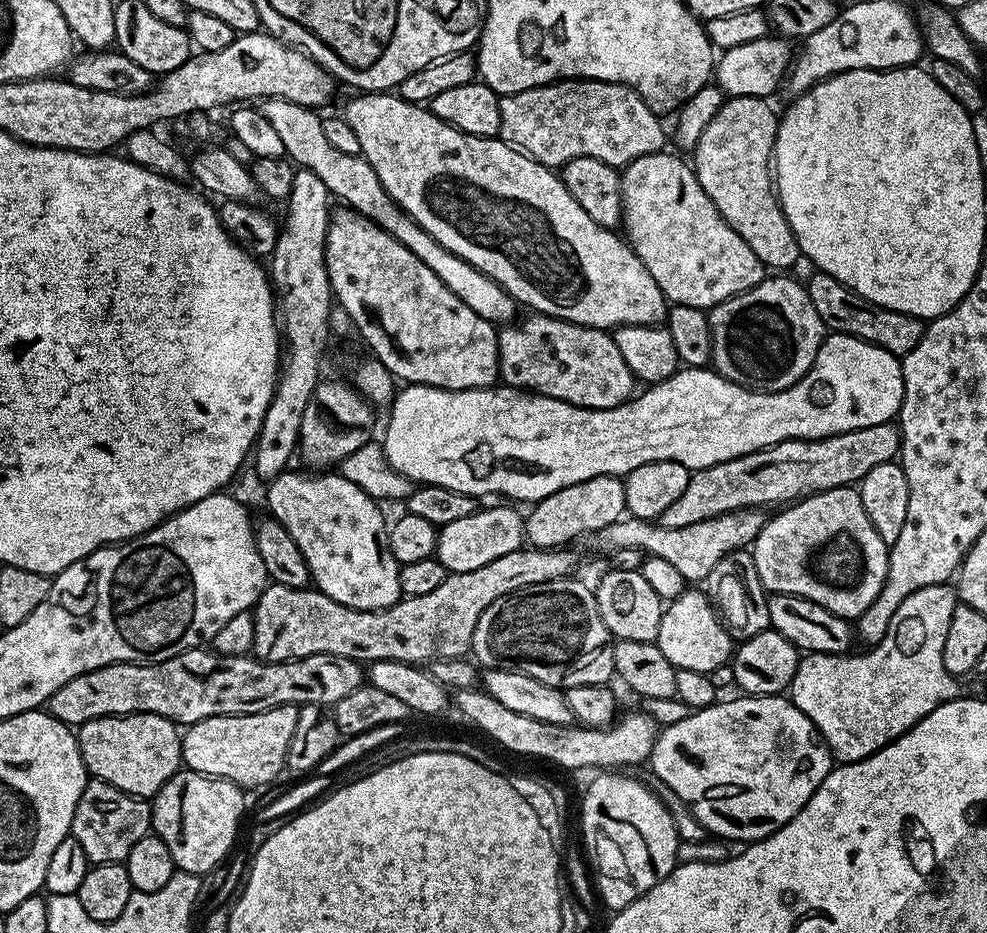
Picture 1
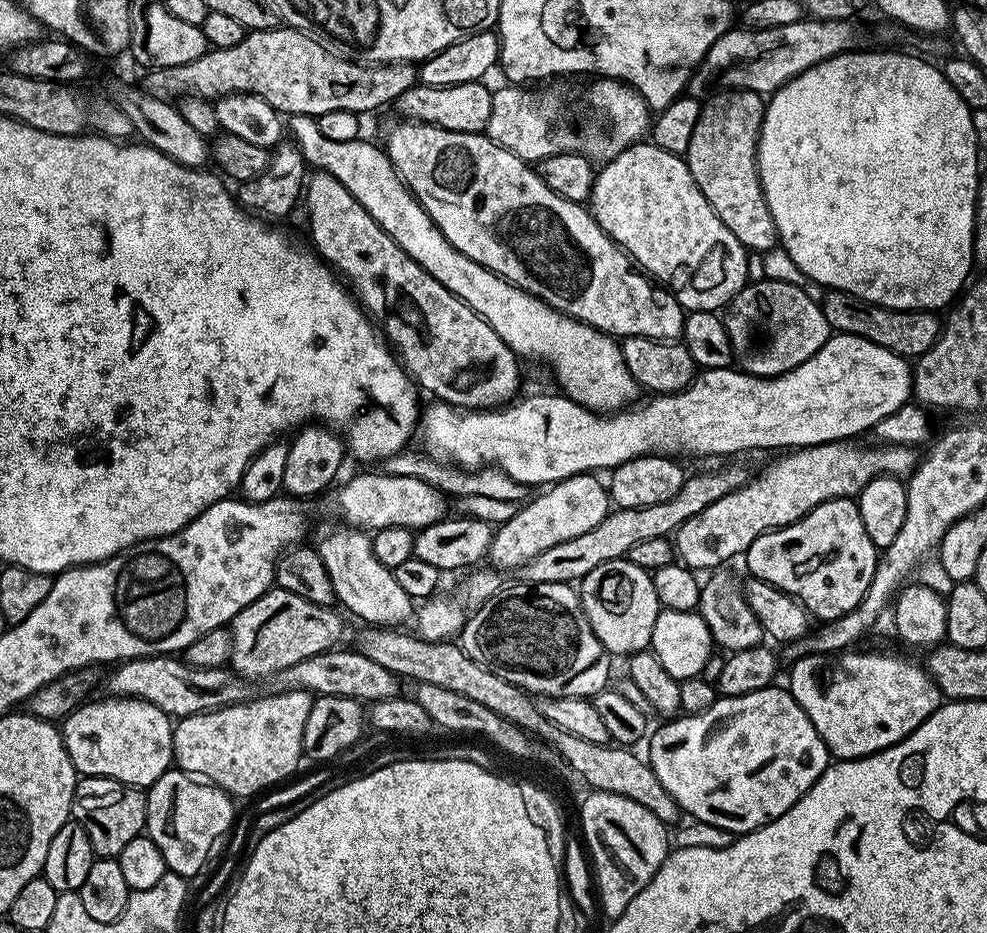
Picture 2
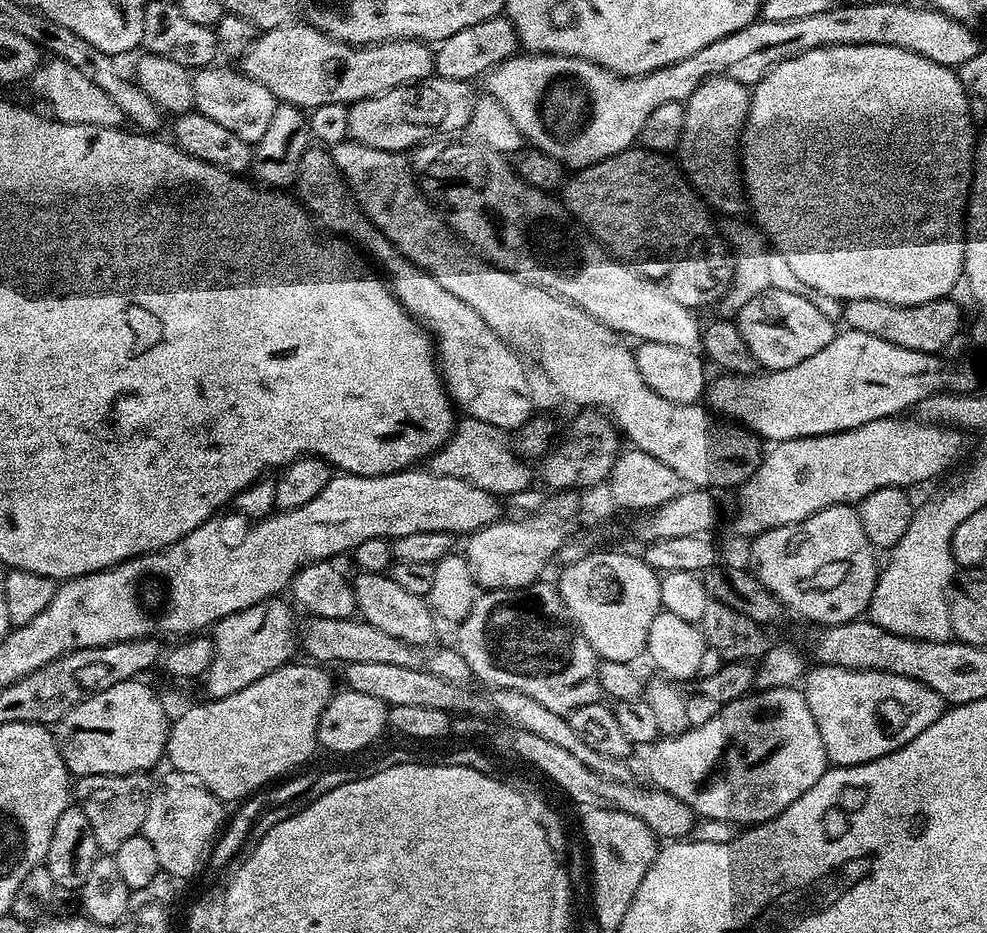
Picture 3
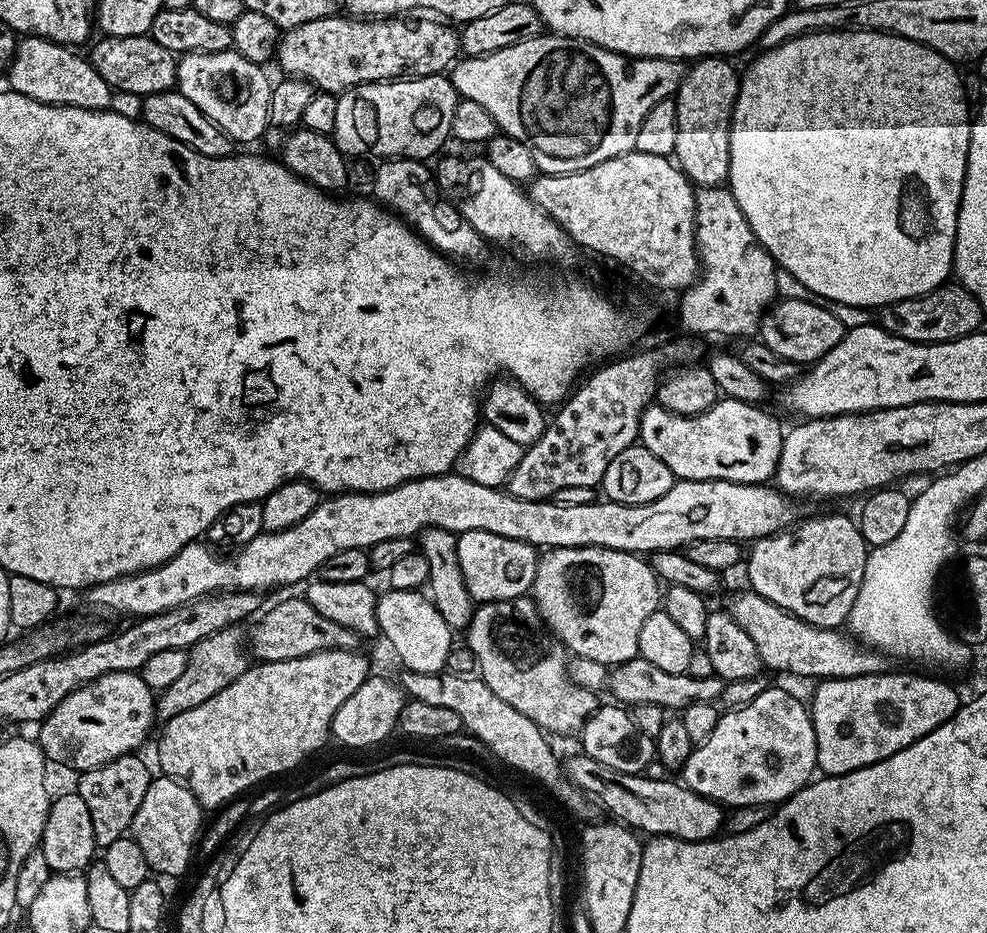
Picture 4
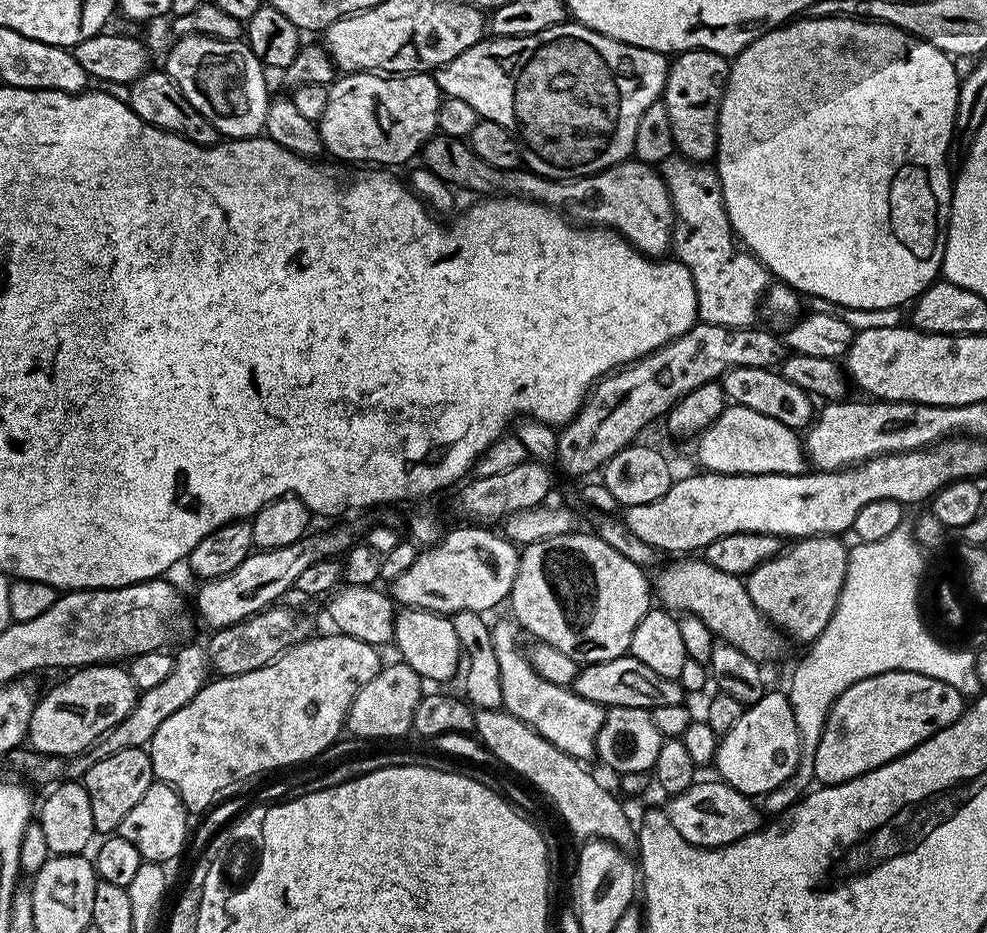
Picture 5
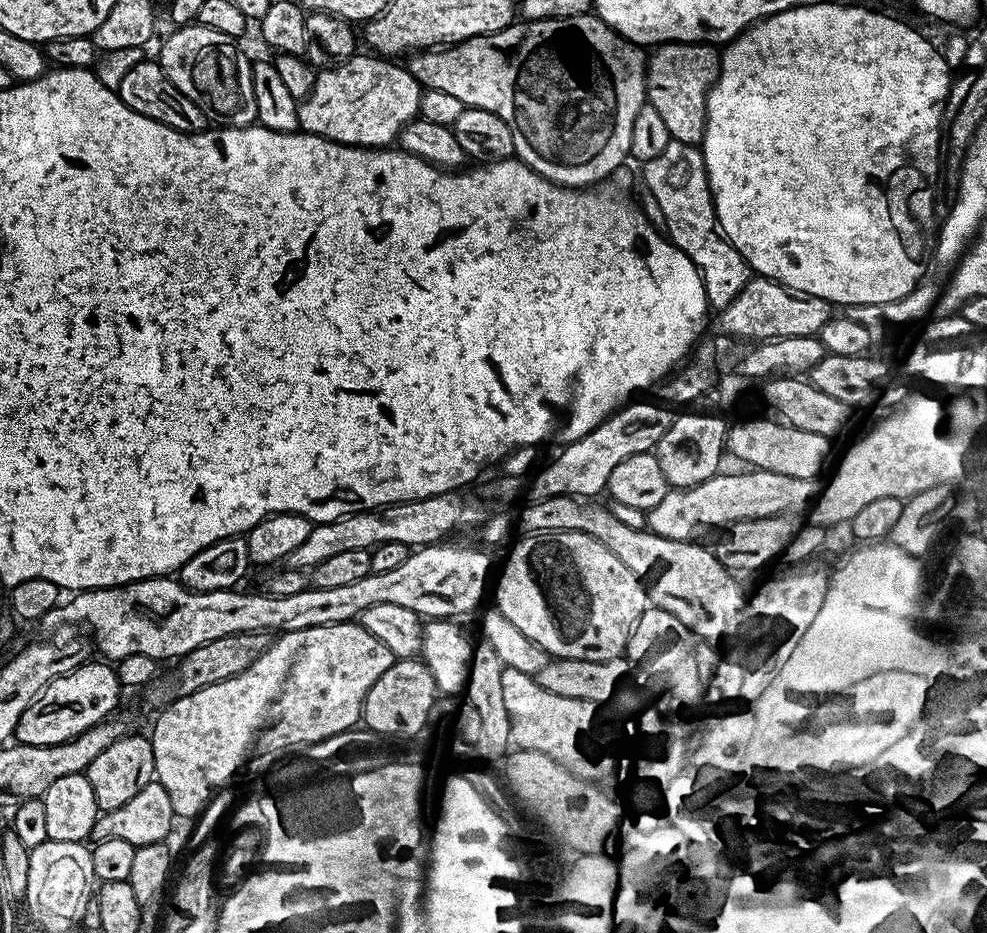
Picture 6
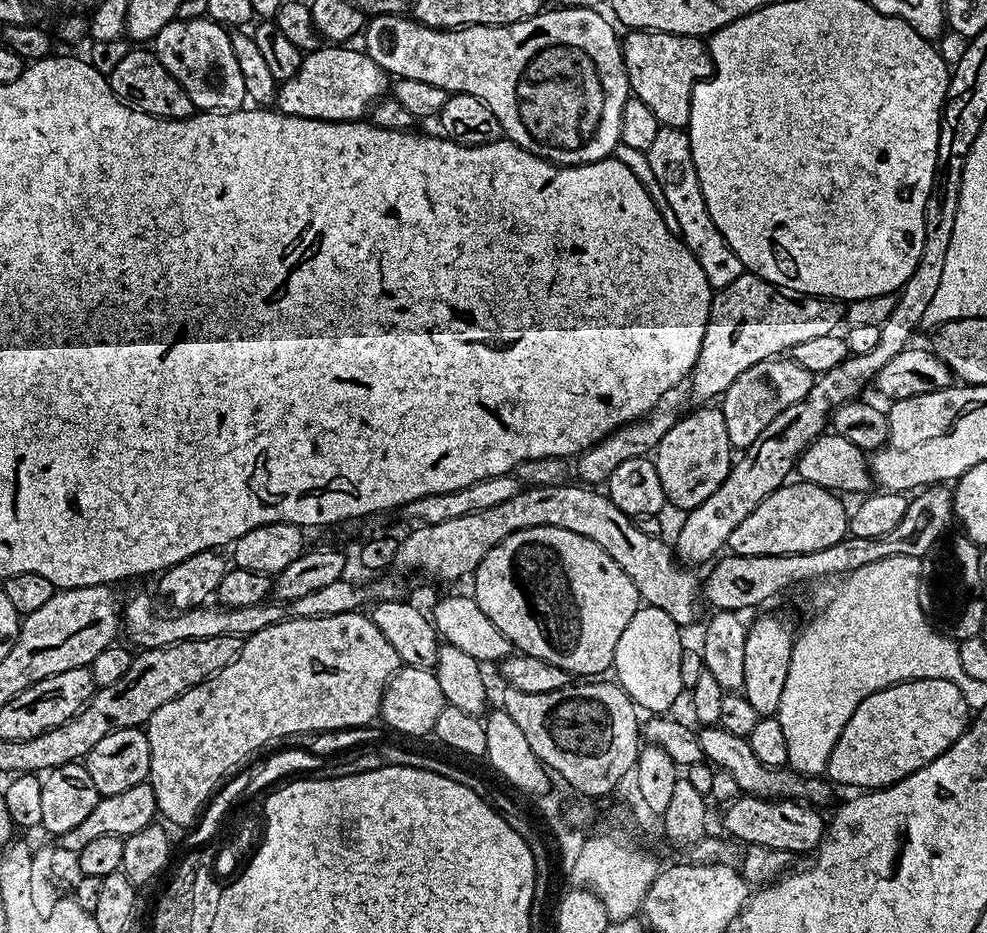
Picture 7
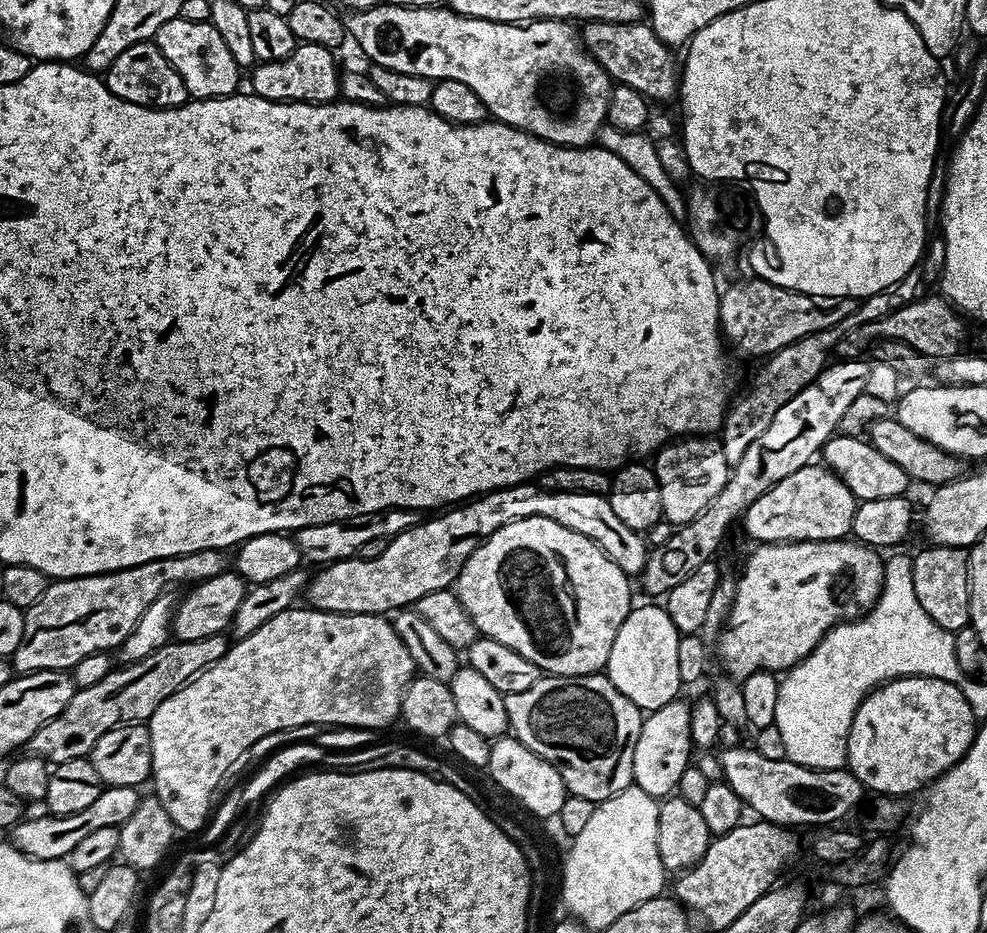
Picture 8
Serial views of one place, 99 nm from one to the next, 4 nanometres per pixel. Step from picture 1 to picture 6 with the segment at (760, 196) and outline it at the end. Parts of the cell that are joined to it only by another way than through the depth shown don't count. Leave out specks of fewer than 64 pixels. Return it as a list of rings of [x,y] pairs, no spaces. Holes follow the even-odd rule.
[[[661,44],[651,49],[644,70],[644,90],[647,103],[658,110],[658,115],[666,122],[673,140],[699,145],[704,139],[706,126],[706,102],[710,91],[720,76],[720,52],[711,44]]]

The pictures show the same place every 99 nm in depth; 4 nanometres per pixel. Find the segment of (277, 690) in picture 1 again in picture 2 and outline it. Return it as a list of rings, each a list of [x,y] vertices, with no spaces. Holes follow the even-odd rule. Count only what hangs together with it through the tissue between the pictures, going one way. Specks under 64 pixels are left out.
[[[344,646],[322,654],[314,654],[314,658],[306,658],[302,662],[282,670],[274,677],[274,684],[277,689],[289,692],[302,690],[316,696],[345,696],[361,702],[385,700],[401,691],[401,681],[390,670],[378,666],[378,662],[374,662],[374,658],[366,658],[366,654],[362,654],[358,650],[347,652]],[[172,654],[163,656],[141,656],[138,660],[126,660],[107,673],[106,684],[113,697],[132,696],[145,700],[170,718],[193,716],[199,712],[211,712],[213,708],[224,708],[227,704],[241,704],[246,699],[246,681],[227,667],[195,668],[182,658]]]

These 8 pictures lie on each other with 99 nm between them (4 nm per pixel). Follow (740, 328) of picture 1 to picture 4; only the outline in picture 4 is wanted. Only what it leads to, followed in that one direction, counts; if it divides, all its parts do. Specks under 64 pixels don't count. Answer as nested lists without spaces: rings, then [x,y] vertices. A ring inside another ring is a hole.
[[[808,299],[809,301],[782,300],[773,303],[772,307],[764,313],[764,317],[760,319],[758,340],[770,346],[774,354],[792,360],[798,365],[808,366],[821,360],[829,350],[838,346],[838,342],[844,337],[846,324],[843,324],[831,312],[833,311],[831,307],[820,302],[813,302],[811,299]],[[811,302],[816,304],[811,304]]]

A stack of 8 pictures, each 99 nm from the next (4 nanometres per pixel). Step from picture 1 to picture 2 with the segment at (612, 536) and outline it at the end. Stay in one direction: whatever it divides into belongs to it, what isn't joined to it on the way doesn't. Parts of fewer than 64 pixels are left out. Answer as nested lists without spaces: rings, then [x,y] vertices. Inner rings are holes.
[[[851,439],[847,440],[835,440],[829,444],[815,444],[809,448],[797,448],[795,450],[785,451],[772,465],[769,466],[765,472],[760,472],[751,477],[747,484],[743,484],[738,490],[734,490],[730,494],[726,494],[726,498],[718,498],[718,502],[713,502],[711,506],[706,506],[706,510],[702,510],[702,514],[694,514],[694,518],[686,518],[686,522],[682,522],[682,526],[676,529],[674,533],[674,552],[678,557],[679,563],[683,564],[686,568],[693,570],[701,570],[700,568],[708,568],[707,570],[716,570],[727,560],[732,560],[735,556],[743,557],[752,543],[758,539],[762,534],[767,532],[773,532],[779,528],[785,528],[790,526],[794,522],[801,520],[810,510],[814,510],[818,506],[822,506],[822,502],[830,502],[831,500],[843,500],[845,498],[856,498],[859,497],[860,491],[869,484],[876,476],[899,476],[901,478],[907,478],[916,471],[918,463],[918,452],[915,447],[907,444],[881,444],[877,443],[876,448],[867,448],[864,444],[856,444],[860,442],[853,442]]]

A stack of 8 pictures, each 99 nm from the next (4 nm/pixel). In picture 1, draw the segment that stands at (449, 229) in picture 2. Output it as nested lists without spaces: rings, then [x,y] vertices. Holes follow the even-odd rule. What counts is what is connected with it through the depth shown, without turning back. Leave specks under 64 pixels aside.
[[[369,92],[353,96],[356,97],[342,109],[344,121],[348,123],[350,130],[354,130],[355,136],[358,137],[360,155],[366,162],[370,162],[370,166],[374,166],[374,174],[378,174],[378,182],[382,182],[386,194],[390,194],[392,201],[407,216],[414,218],[414,222],[418,222],[418,226],[422,226],[422,230],[426,230],[426,234],[430,234],[430,238],[434,238],[443,248],[458,254],[458,258],[470,262],[470,266],[474,266],[482,274],[486,274],[491,280],[498,282],[498,286],[502,286],[517,305],[524,307],[525,304],[528,310],[533,313],[553,316],[559,320],[569,320],[571,324],[581,324],[587,328],[603,328],[605,330],[615,330],[626,326],[656,326],[667,317],[670,307],[669,301],[665,300],[664,292],[658,286],[658,282],[654,282],[654,278],[650,278],[650,270],[646,270],[646,266],[636,257],[636,252],[632,249],[631,244],[625,242],[619,235],[616,237],[617,233],[613,229],[598,226],[598,222],[594,222],[590,218],[590,214],[586,214],[586,210],[582,210],[582,206],[578,206],[578,202],[574,202],[570,190],[566,190],[564,181],[553,169],[536,160],[531,160],[529,156],[525,156],[516,148],[511,148],[499,138],[466,134],[462,130],[450,126],[446,121],[439,120],[427,107],[411,104],[398,94]]]

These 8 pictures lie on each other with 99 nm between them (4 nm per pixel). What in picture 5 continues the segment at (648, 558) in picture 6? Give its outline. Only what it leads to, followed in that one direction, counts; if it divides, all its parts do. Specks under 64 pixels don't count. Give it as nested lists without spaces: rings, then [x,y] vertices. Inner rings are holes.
[[[676,558],[673,564],[665,563],[663,567],[654,576],[654,592],[665,609],[671,610],[676,614],[689,612],[698,618],[702,618],[702,622],[706,622],[706,626],[712,631],[713,637],[719,638],[723,643],[738,646],[738,650],[742,650],[742,654],[746,654],[748,658],[754,658],[754,662],[761,666],[768,666],[771,660],[780,659],[786,648],[785,643],[788,642],[787,637],[768,617],[760,613],[760,608],[754,606],[754,602],[748,593],[748,585],[741,577],[734,574],[726,574],[726,570],[718,570],[718,566],[710,566],[707,560],[703,558]]]

